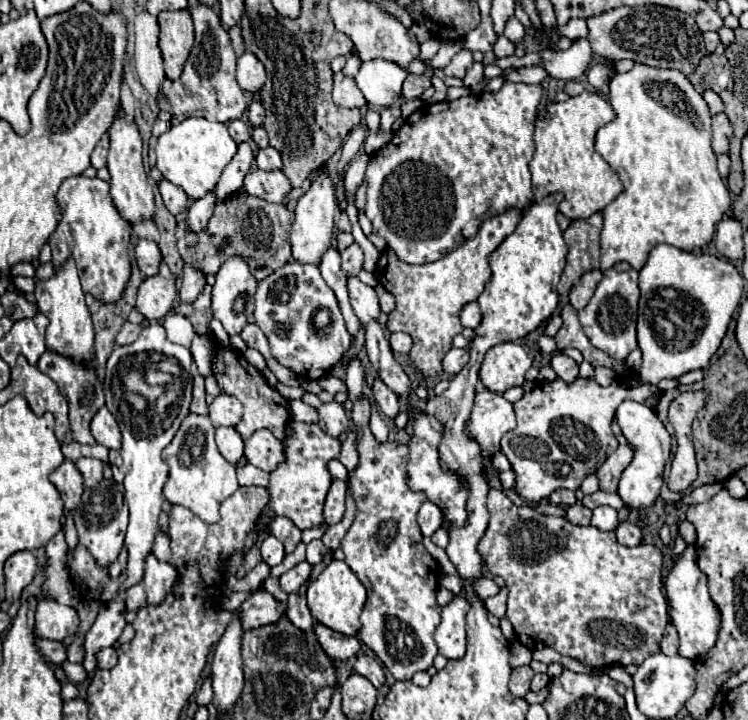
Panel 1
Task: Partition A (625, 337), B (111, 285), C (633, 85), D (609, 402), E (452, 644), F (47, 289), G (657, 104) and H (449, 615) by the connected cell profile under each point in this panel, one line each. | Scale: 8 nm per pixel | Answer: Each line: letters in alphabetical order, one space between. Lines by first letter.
A
B
C G
D
E H
F

